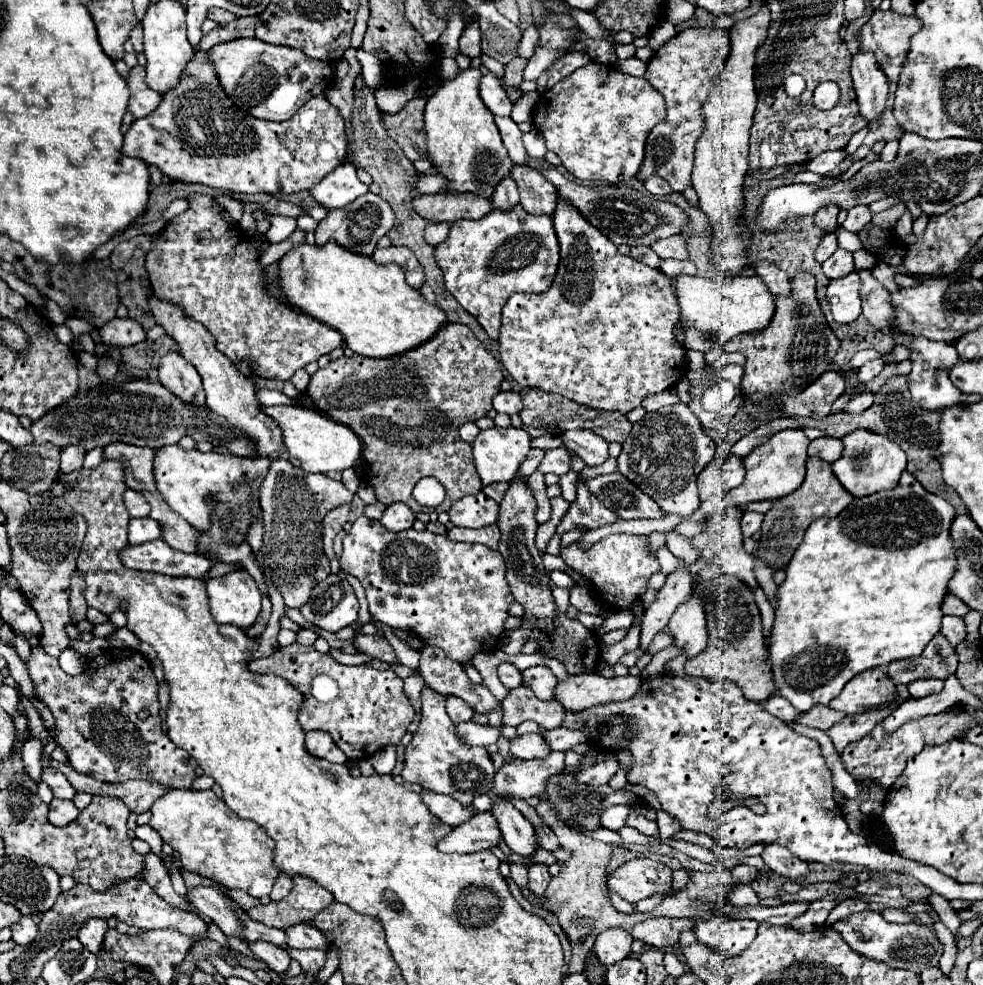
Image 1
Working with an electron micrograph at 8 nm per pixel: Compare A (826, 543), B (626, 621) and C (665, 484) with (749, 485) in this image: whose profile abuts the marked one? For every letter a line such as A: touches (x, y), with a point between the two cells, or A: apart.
A: apart
B: apart
C: apart

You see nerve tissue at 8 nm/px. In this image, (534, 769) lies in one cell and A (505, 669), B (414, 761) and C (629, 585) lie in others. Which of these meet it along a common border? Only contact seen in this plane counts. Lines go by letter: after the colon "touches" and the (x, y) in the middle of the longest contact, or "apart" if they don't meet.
A: apart
B: touches (493, 782)
C: apart

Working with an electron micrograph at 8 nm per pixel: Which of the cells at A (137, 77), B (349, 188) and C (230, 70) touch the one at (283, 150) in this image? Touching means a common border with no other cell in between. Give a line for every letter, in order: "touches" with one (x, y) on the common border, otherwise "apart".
A: touches (152, 112)
B: touches (326, 174)
C: touches (248, 112)

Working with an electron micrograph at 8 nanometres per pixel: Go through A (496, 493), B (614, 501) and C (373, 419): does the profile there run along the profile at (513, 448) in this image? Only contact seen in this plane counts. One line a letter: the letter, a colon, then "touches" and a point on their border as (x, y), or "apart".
A: touches (496, 482)
B: apart
C: touches (475, 467)

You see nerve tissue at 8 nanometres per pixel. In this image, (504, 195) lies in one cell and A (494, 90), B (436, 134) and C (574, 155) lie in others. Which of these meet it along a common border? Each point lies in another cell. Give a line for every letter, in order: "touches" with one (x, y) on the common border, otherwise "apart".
A: apart
B: touches (497, 185)
C: apart

